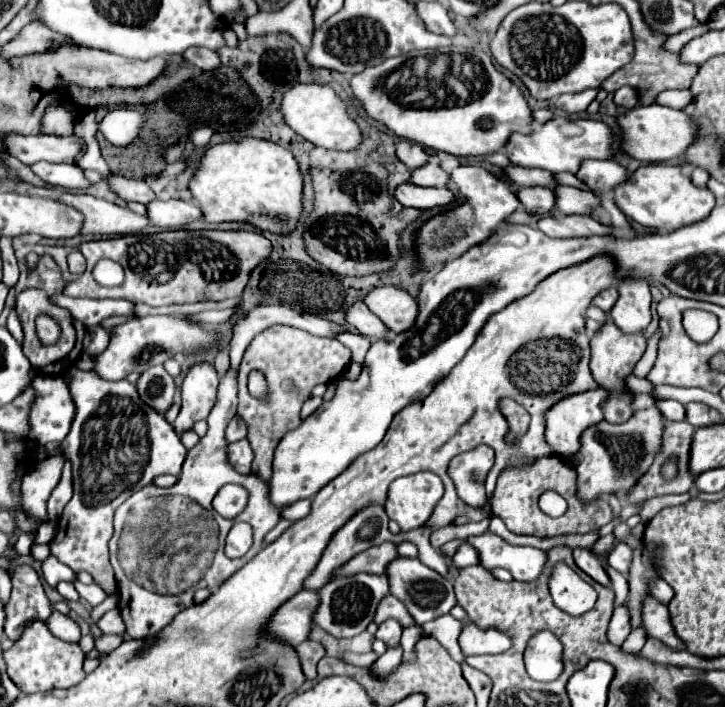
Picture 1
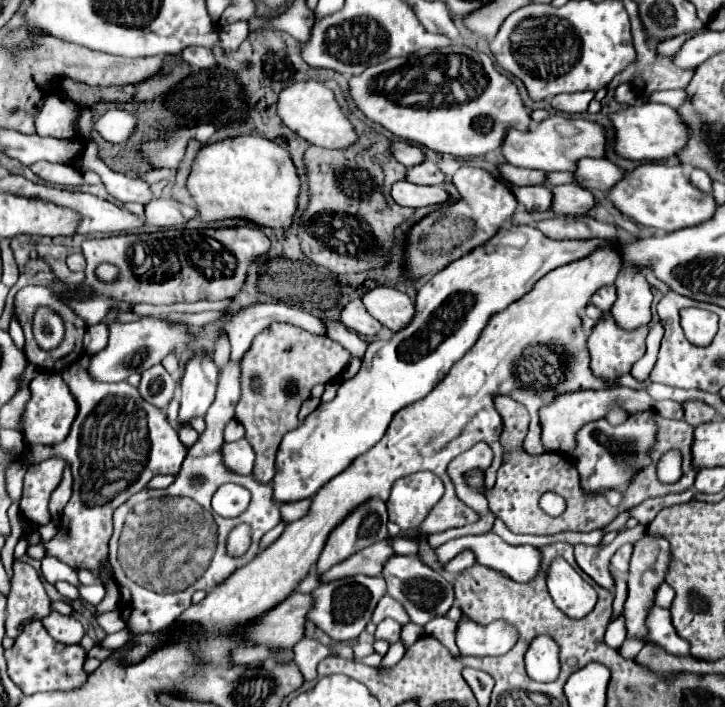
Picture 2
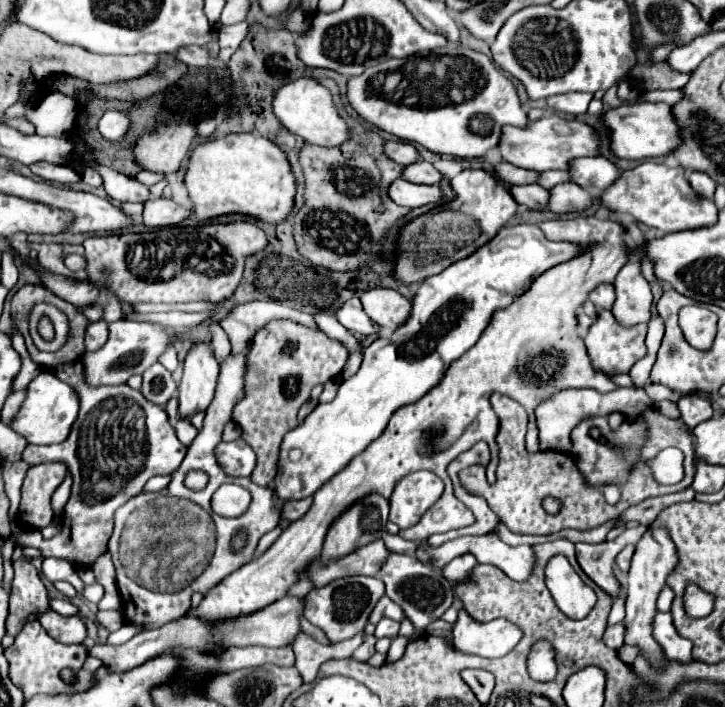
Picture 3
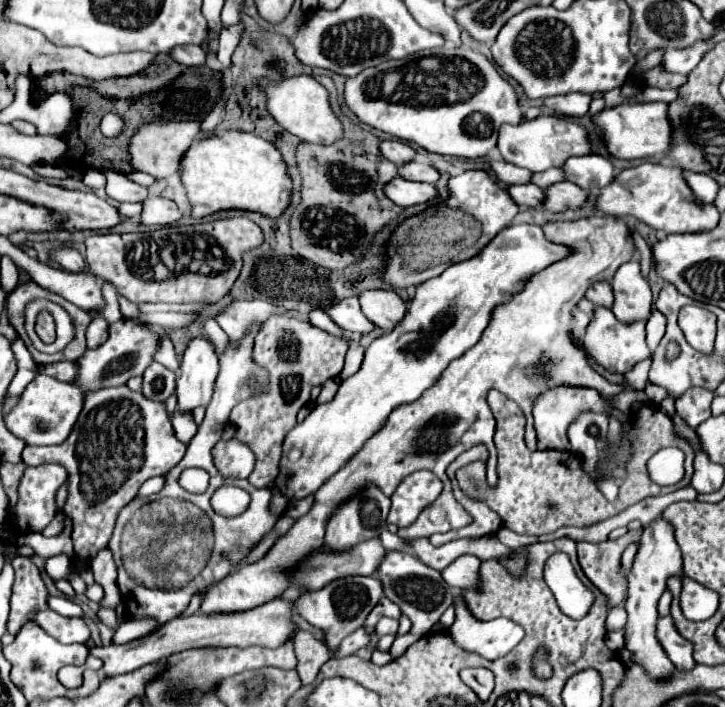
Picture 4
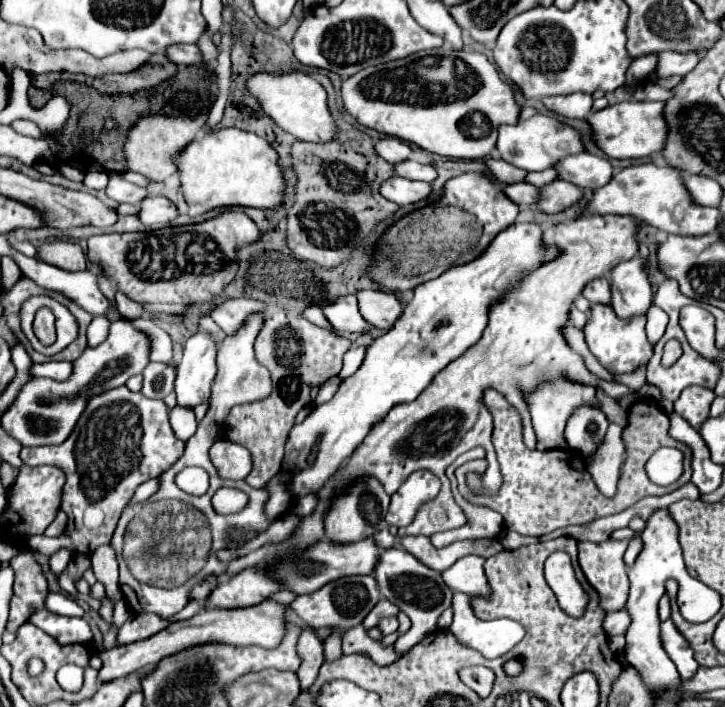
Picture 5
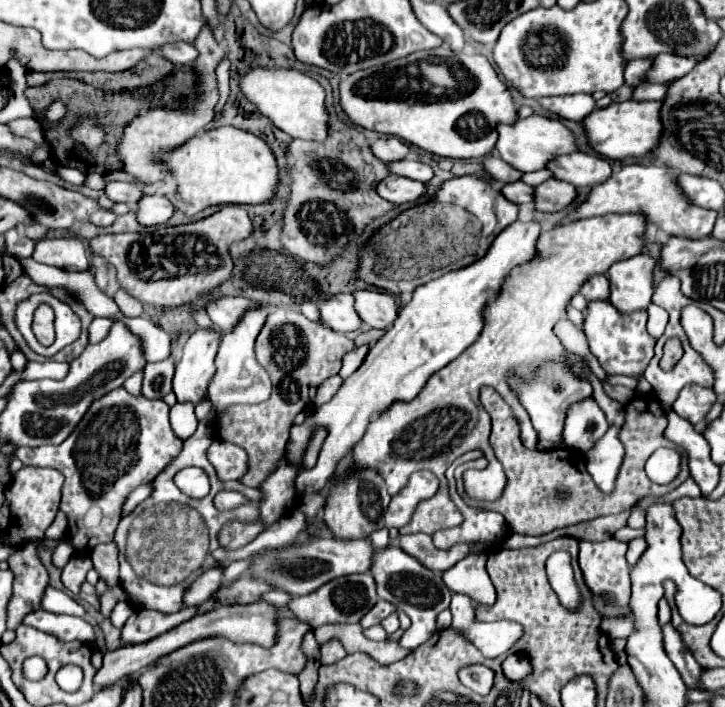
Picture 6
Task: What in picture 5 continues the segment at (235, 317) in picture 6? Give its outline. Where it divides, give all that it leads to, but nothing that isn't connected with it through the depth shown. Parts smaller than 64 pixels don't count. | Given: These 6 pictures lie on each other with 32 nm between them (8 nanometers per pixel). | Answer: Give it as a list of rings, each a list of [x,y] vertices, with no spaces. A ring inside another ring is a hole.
[[[236,298],[236,300],[228,300],[224,304],[220,304],[218,308],[212,310],[212,320],[228,334],[234,336],[250,316],[254,314],[262,314],[266,316],[268,312],[268,304],[260,302],[260,300],[250,300],[250,298]]]

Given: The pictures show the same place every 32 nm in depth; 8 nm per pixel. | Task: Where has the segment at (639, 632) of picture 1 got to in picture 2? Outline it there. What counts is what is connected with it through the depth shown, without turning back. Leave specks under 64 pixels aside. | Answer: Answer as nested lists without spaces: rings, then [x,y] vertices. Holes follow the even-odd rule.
[[[628,638],[628,640],[622,644],[620,652],[622,652],[626,658],[636,658],[642,646],[644,646],[644,642],[642,642],[640,638],[638,638],[638,640],[636,640],[636,638]]]

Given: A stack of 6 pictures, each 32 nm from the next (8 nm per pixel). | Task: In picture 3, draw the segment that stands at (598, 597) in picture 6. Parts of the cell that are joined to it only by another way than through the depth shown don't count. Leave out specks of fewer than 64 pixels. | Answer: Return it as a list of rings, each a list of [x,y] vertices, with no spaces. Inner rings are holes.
[[[644,526],[626,528],[616,540],[612,542],[600,542],[600,544],[576,544],[576,560],[580,568],[612,598],[618,596],[618,580],[612,572],[614,558],[628,542],[638,542],[644,534]]]

